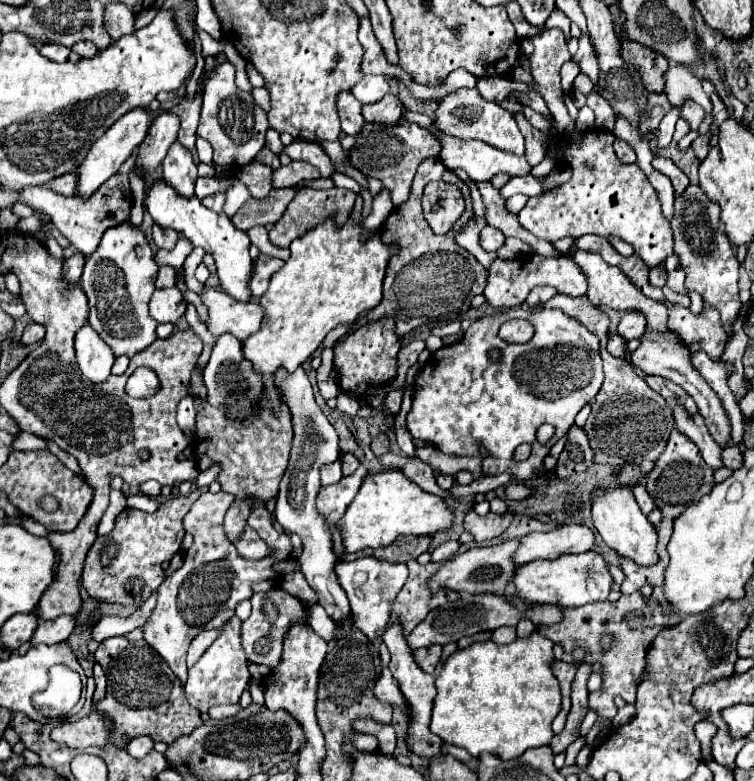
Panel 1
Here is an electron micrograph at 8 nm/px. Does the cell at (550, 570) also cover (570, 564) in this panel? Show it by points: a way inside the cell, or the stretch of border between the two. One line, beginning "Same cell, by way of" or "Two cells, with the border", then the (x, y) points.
Same cell, by way of (560, 569)

